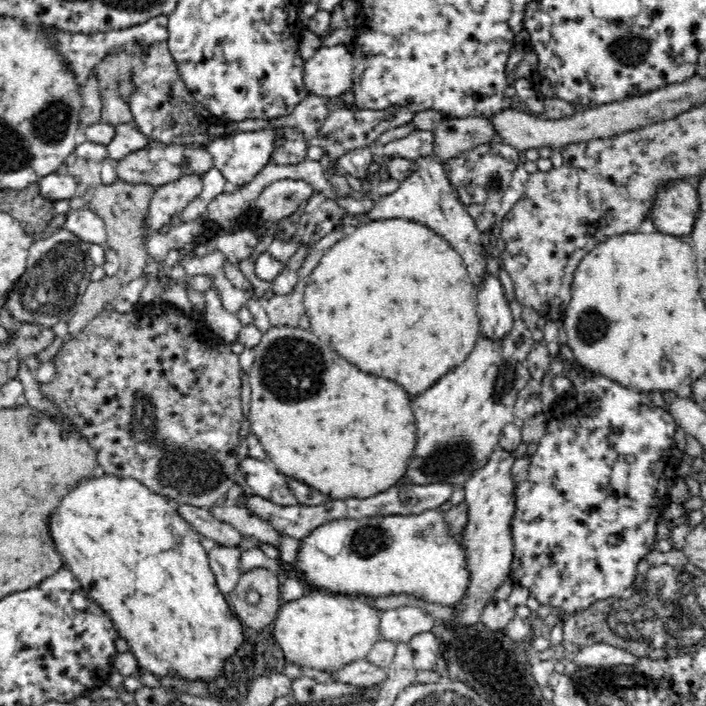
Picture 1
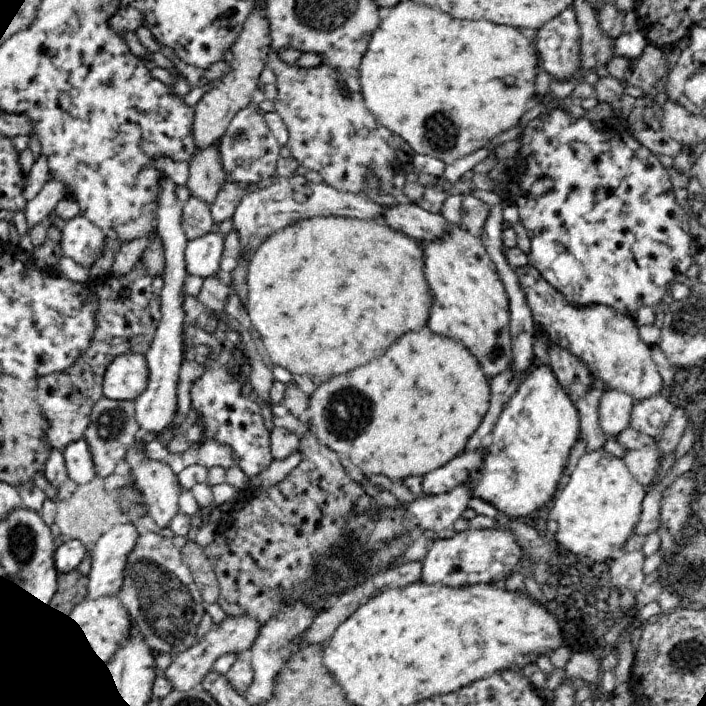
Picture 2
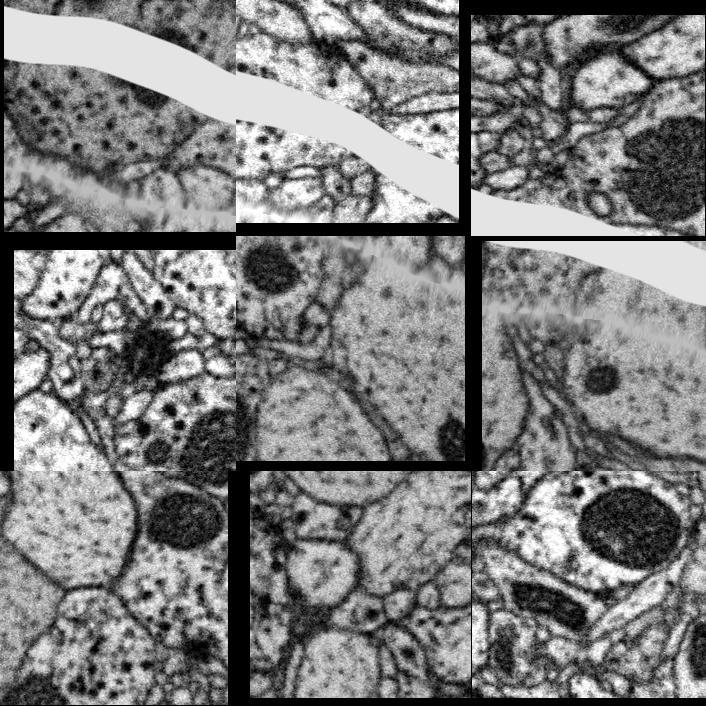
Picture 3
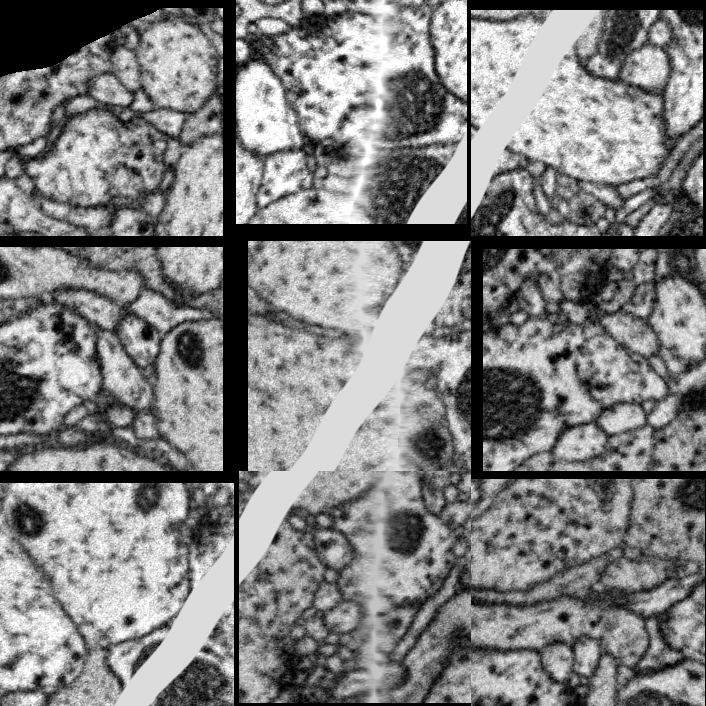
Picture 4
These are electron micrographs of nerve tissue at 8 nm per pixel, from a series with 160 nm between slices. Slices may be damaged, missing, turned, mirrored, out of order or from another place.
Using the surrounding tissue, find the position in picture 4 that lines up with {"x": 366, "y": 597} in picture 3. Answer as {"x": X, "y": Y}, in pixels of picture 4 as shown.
{"x": 197, "y": 156}

